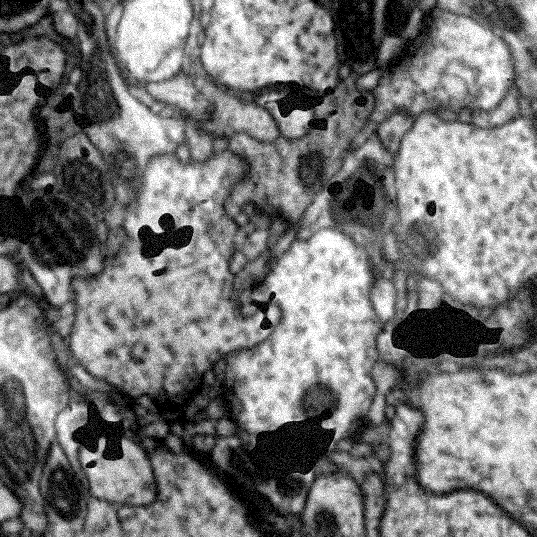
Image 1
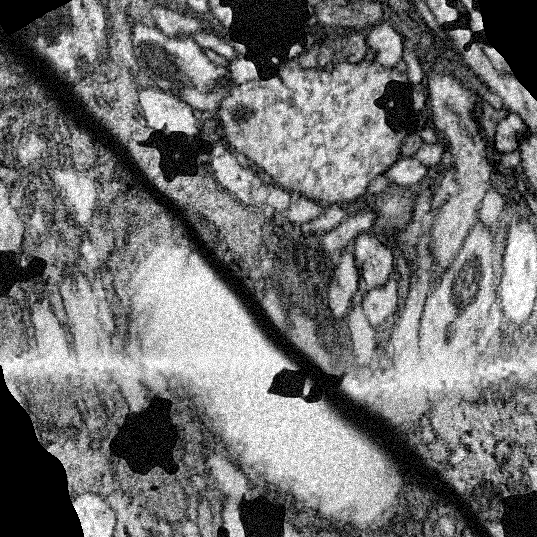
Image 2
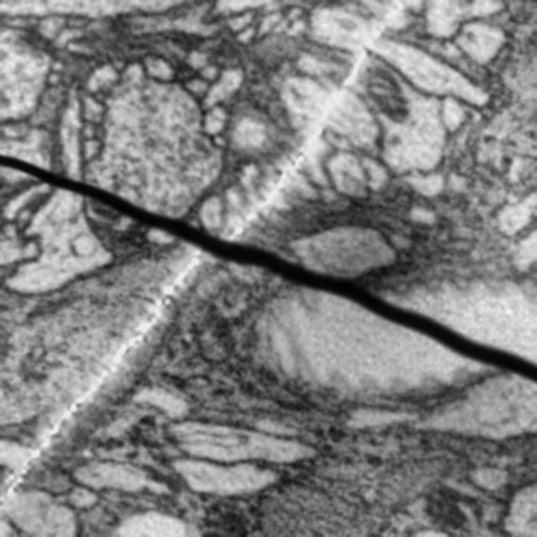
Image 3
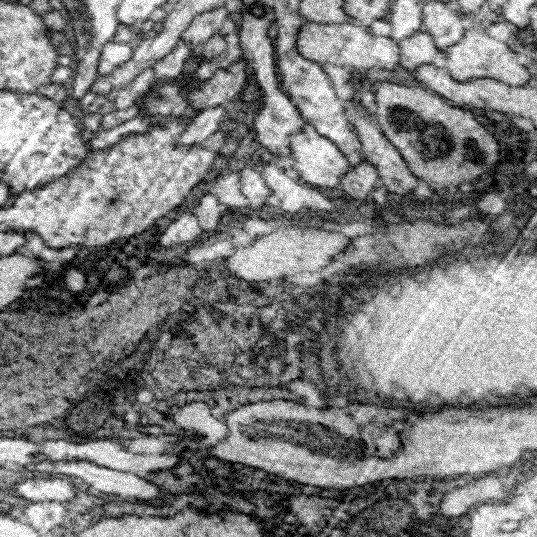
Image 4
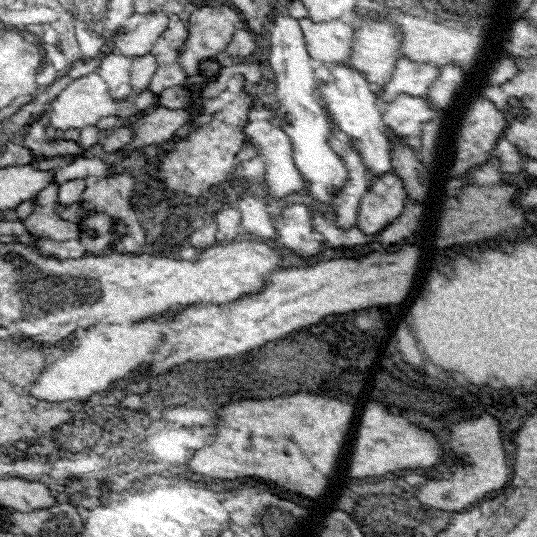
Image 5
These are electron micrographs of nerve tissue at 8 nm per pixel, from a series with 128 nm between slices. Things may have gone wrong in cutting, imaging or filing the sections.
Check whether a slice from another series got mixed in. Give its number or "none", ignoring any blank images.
1

